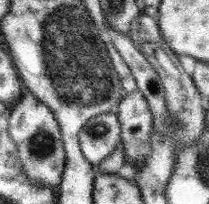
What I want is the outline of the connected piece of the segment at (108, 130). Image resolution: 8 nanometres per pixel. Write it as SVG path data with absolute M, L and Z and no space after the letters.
M108 112L91 117L78 135L82 155L88 163L99 166L120 145L119 135L117 115Z

